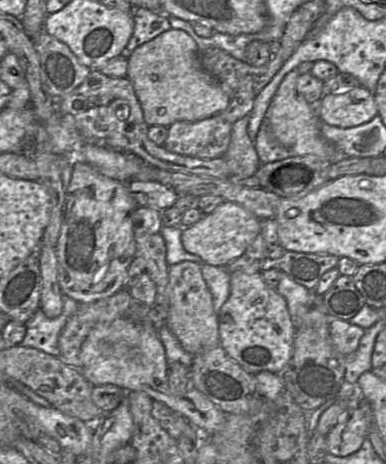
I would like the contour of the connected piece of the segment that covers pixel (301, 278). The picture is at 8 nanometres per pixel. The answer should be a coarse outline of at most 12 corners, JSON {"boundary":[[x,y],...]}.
{"boundary":[[284,251],[267,260],[313,291],[336,268],[331,254]]}

